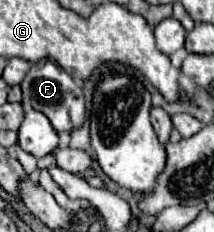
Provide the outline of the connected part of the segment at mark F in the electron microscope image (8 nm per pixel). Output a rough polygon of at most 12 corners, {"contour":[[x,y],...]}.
{"contour":[[55,61],[31,65],[23,105],[71,133],[85,121],[83,89]]}

